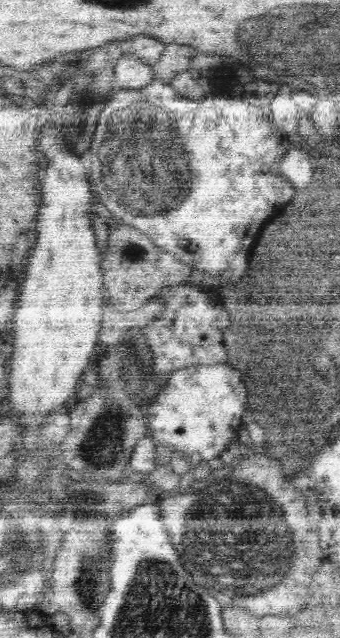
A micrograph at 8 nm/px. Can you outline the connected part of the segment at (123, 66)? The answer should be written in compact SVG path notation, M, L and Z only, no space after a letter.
M122 55L114 66L114 81L112 88L138 90L144 88L156 77L153 66L141 62L134 55Z

